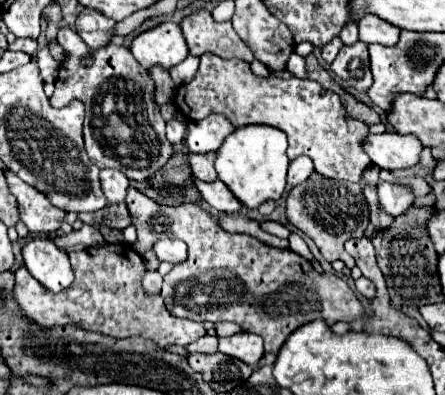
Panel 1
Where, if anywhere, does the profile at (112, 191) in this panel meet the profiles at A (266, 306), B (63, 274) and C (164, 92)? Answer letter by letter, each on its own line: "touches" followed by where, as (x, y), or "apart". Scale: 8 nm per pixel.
A: touches (126, 192)
B: apart
C: apart

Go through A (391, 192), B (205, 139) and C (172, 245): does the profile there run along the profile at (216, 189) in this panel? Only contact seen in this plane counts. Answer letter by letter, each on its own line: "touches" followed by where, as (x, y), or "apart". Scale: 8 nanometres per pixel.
A: apart
B: apart
C: apart

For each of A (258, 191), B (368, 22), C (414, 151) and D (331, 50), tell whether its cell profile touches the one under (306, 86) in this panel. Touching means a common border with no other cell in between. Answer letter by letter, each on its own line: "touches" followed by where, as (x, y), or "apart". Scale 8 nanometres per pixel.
A: touches (274, 127)
B: apart
C: touches (365, 150)
D: apart

